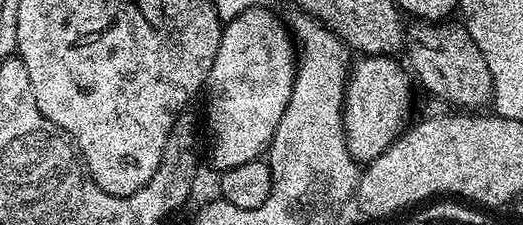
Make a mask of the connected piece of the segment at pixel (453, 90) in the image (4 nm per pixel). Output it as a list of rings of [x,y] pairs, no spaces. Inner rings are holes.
[[[412,20],[405,29],[406,53],[408,61],[406,64],[414,80],[418,84],[420,81],[433,96],[455,105],[451,107],[456,110],[483,111],[486,110],[483,109],[486,105],[488,108],[492,104],[495,88],[493,79],[489,75],[489,63],[485,63],[485,55],[481,55],[481,47],[473,43],[467,26],[458,20]]]

